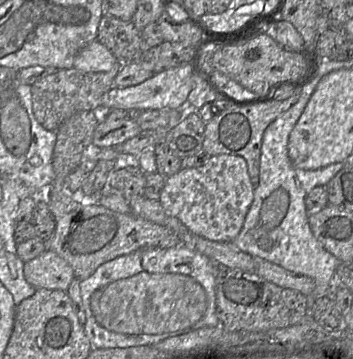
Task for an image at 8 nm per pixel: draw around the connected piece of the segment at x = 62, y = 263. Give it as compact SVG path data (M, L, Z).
M46 249L36 258L24 263L25 280L36 289L67 291L75 278L67 261Z

